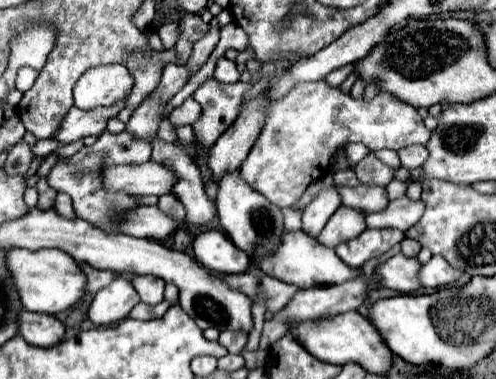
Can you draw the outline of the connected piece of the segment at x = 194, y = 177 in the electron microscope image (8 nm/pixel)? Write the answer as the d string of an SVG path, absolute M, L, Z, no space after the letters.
M154 136L152 146L152 160L172 168L178 174L178 182L172 188L172 192L176 194L176 198L180 198L180 202L186 208L186 222L196 226L210 224L216 218L216 206L204 192L198 166L178 146L168 144L158 136Z

